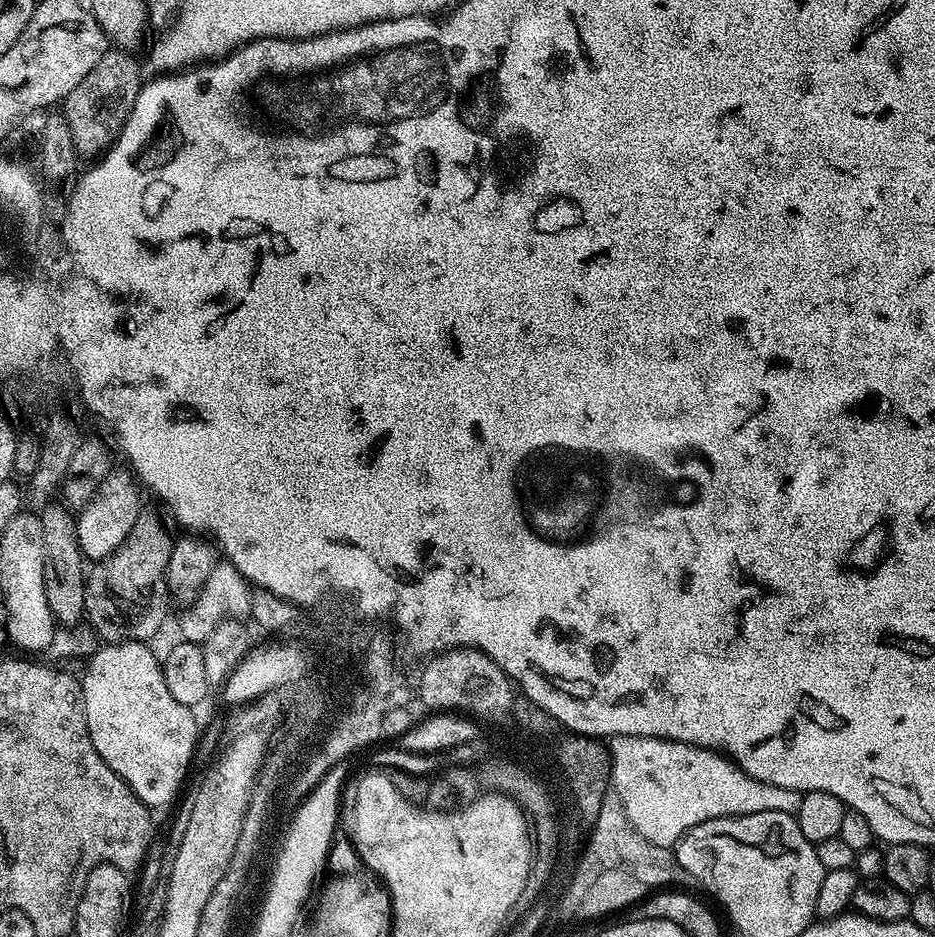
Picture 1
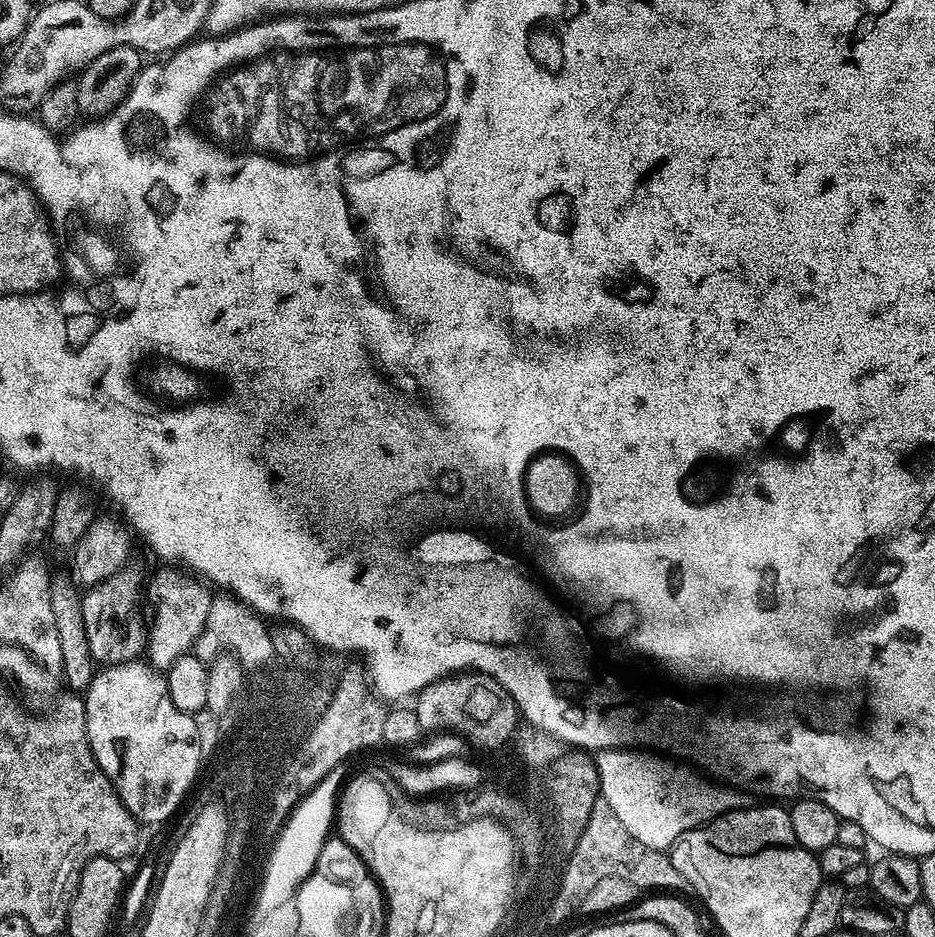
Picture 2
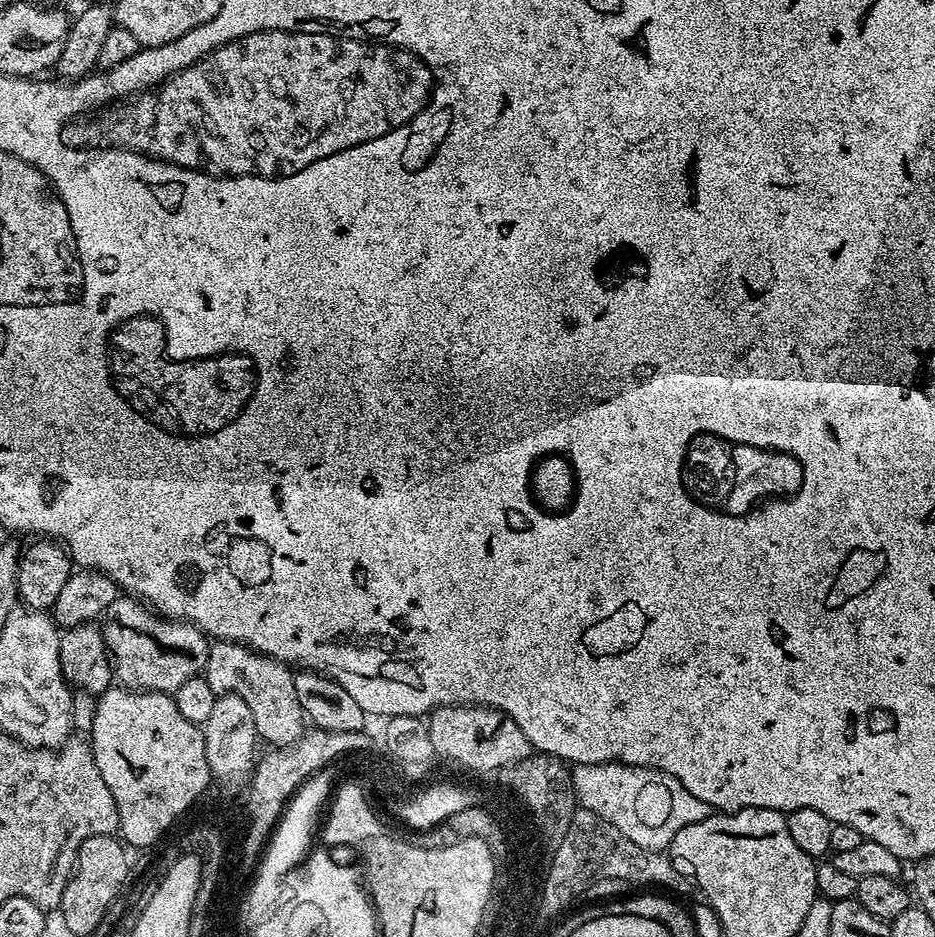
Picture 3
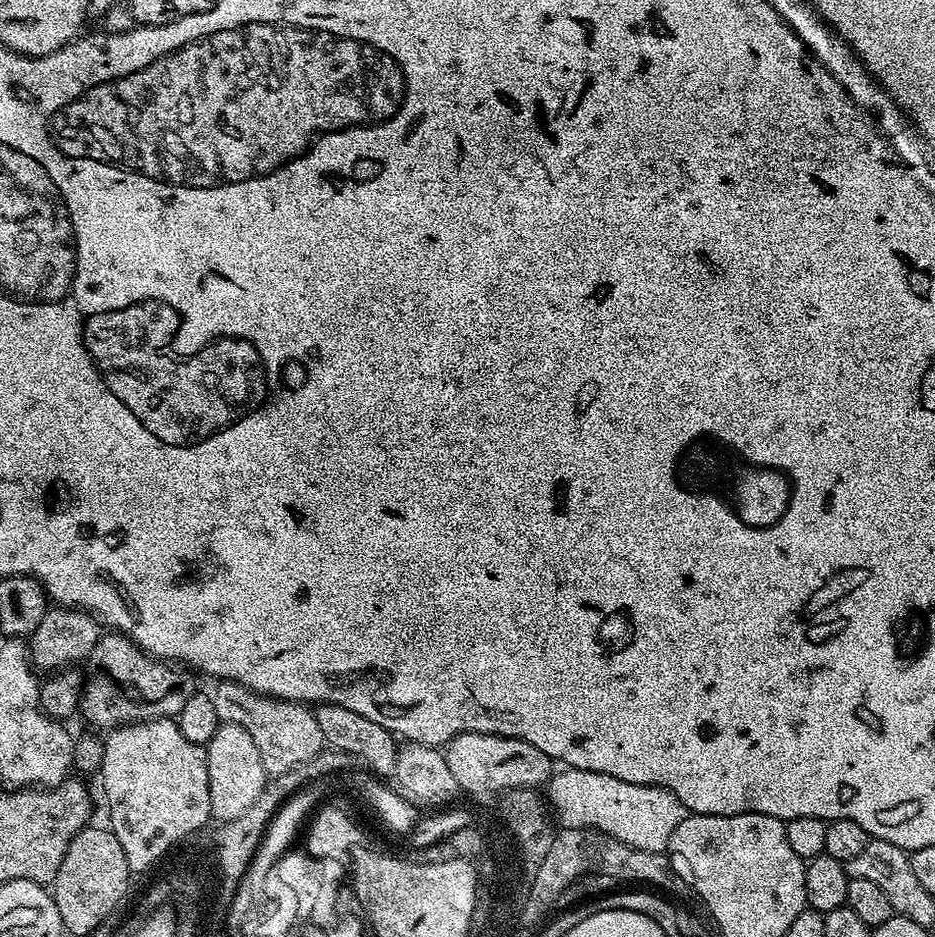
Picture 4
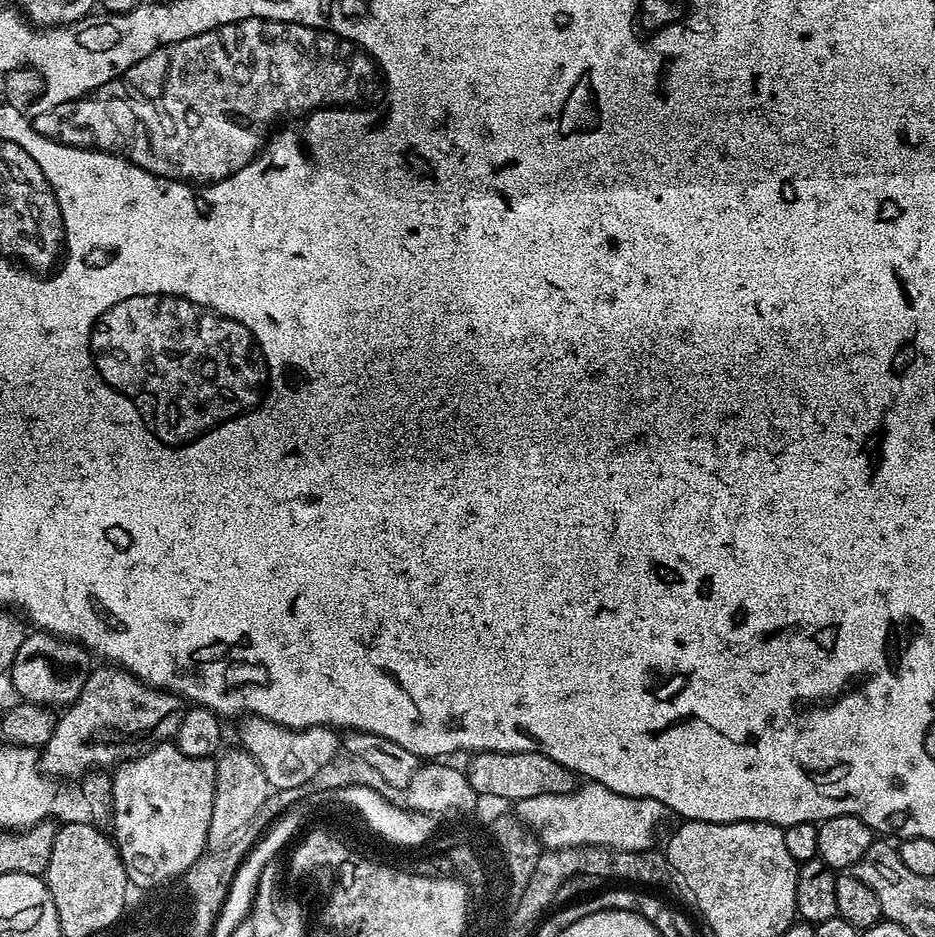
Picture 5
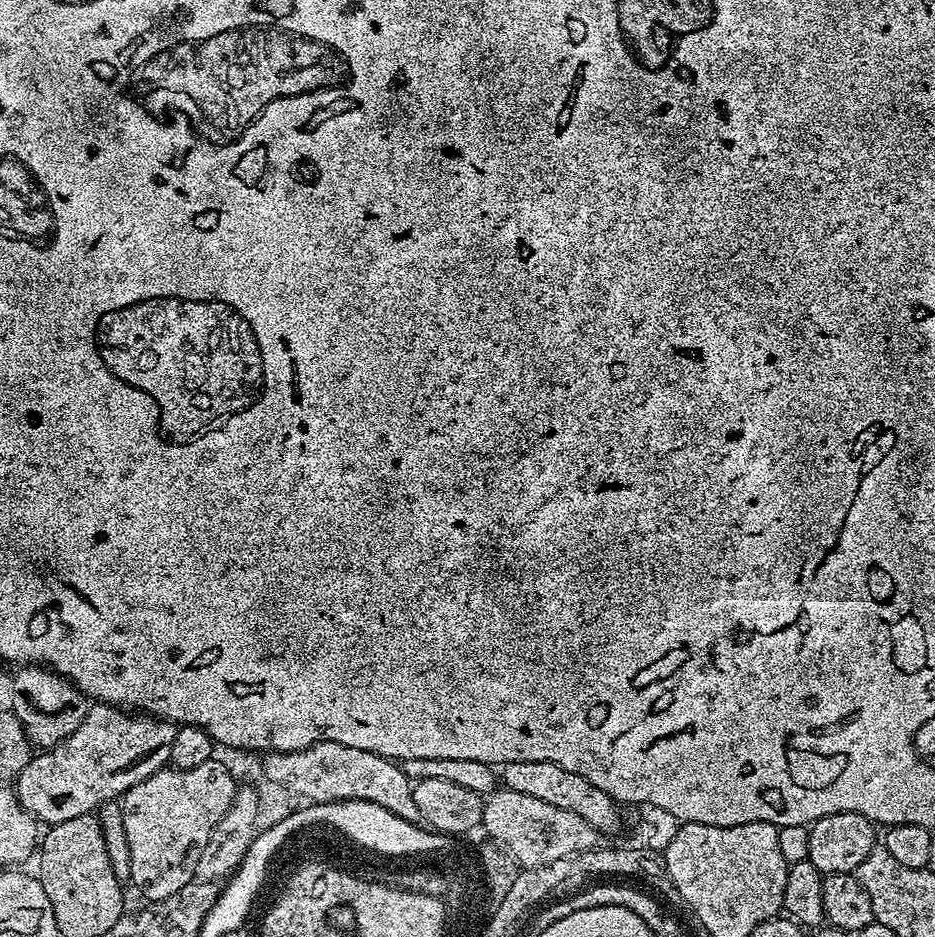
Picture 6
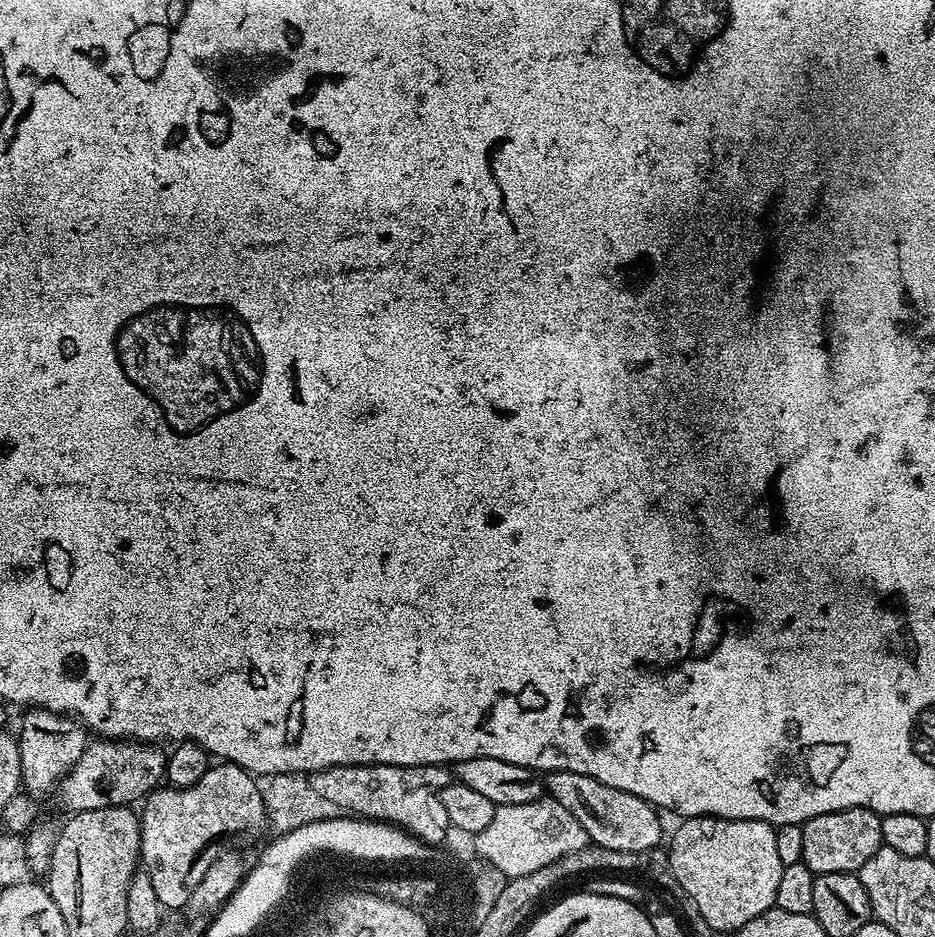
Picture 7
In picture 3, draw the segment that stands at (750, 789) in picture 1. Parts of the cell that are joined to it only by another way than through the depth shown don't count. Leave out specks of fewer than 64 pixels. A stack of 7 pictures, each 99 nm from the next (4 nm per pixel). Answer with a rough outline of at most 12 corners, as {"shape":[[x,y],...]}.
{"shape":[[613,762],[570,772],[575,803],[669,847],[710,815],[678,778]]}

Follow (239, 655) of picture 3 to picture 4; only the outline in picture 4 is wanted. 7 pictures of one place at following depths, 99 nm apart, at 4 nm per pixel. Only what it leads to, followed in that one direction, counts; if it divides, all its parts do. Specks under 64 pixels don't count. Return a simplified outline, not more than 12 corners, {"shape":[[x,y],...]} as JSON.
{"shape":[[231,682],[211,693],[221,724],[254,738],[270,778],[325,747],[316,713]]}

